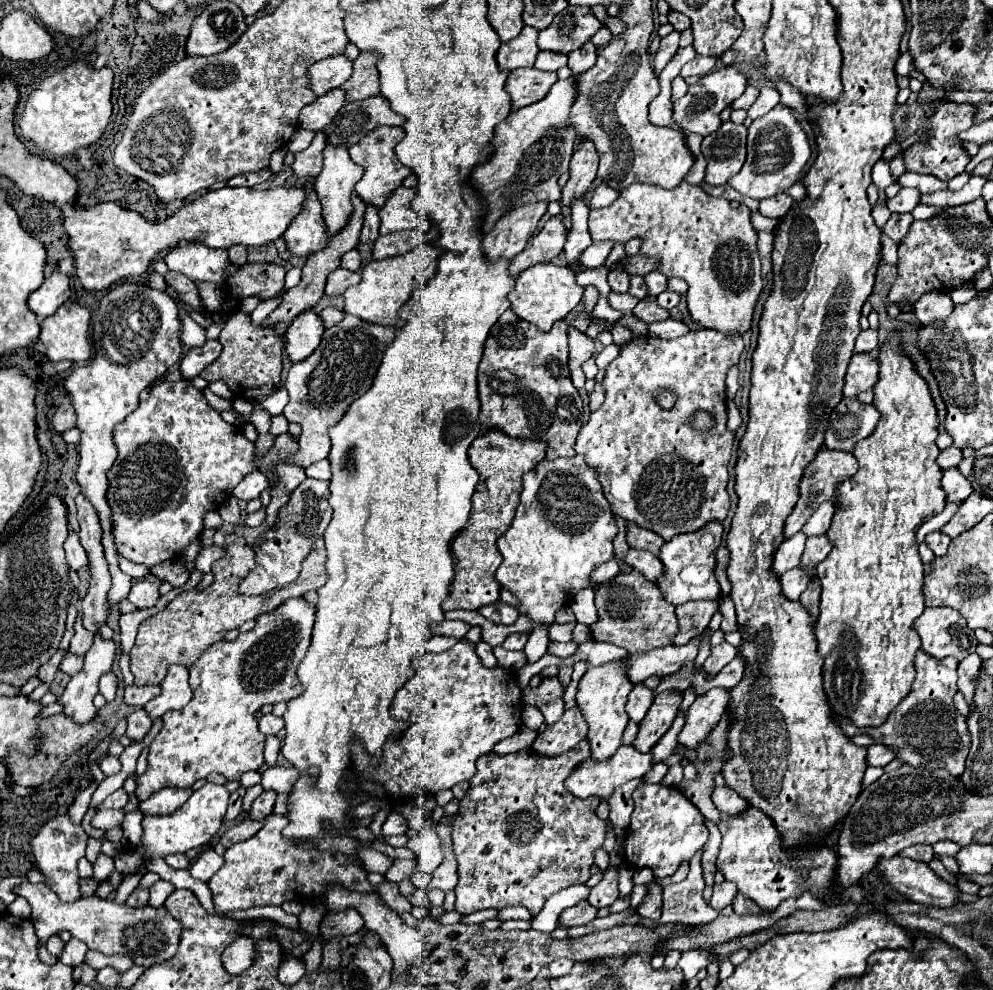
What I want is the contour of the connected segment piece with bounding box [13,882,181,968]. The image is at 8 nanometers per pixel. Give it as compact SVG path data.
M23 882L13 888L13 892L22 896L31 904L31 920L39 940L38 956L47 965L54 965L57 958L45 948L47 938L61 932L69 931L72 936L83 941L91 950L99 950L107 956L125 954L135 960L137 966L153 966L175 954L181 934L181 922L173 918L165 908L131 908L127 904L115 904L107 898L91 894L73 904L63 904L45 884Z

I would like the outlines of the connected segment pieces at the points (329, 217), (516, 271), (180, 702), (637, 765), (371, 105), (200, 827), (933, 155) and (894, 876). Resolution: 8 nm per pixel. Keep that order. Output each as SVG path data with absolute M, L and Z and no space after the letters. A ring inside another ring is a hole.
M327 146L323 150L323 170L321 174L315 178L315 192L317 192L317 198L323 206L323 220L327 224L327 236L335 236L339 230L345 228L351 212L353 212L353 206L351 206L351 194L353 194L353 186L361 180L361 174L363 174L363 168L357 166L349 154L347 154L347 148L331 148Z
M561 216L549 218L541 228L541 232L533 236L531 244L511 260L511 274L519 276L525 268L531 268L539 262L549 262L563 250L565 240L567 240L567 234L565 234Z
M169 666L159 686L161 694L143 706L143 710L149 714L153 722L169 710L183 708L187 700L191 700L191 690L187 684L187 668L183 666Z
M621 746L619 752L615 756L611 756L611 760L603 760L603 762L585 760L583 764L579 764L579 768L575 772L571 772L571 776L567 778L567 790L571 794L575 794L577 798L589 798L589 796L609 798L615 792L615 788L619 788L621 784L625 784L633 778L645 776L645 772L649 772L653 766L651 760L653 760L651 752L639 754L633 746Z
M373 96L359 102L347 102L337 112L333 122L323 128L327 144L353 146L377 126L401 126L403 116L391 112L383 96Z
M207 782L203 788L195 790L193 796L173 814L145 816L143 818L143 846L135 848L135 852L141 854L141 856L143 856L143 852L157 854L157 856L167 856L167 854L187 852L191 848L205 846L217 834L217 830L221 828L223 816L227 812L227 802L229 802L227 788Z
M949 102L939 104L937 110L927 118L927 130L923 132L929 134L929 140L917 142L905 150L903 154L905 168L915 174L931 174L945 182L961 174L969 162L969 154L961 148L961 140L957 138L957 134L973 126L973 114L975 114L975 106L971 104L949 104Z
M893 856L891 860L883 860L877 864L883 880L893 886L899 894L907 896L919 904L931 904L949 908L957 904L957 886L943 882L927 864L915 862L911 858Z

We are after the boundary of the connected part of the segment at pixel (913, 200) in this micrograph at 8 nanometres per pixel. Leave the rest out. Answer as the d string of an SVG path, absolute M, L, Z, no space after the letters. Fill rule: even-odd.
M901 188L899 194L887 202L887 208L889 212L897 212L897 214L911 212L919 204L919 196L921 192L915 188Z

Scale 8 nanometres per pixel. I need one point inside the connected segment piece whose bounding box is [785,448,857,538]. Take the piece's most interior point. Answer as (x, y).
(829, 469)

